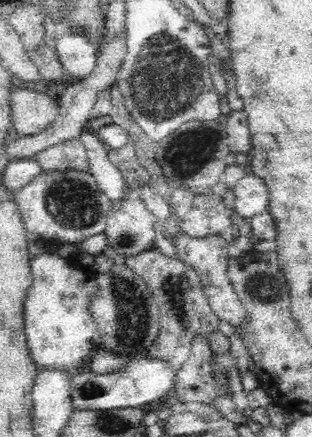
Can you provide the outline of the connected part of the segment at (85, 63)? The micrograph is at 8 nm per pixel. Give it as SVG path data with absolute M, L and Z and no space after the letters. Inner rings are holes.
M71 28L57 41L55 54L64 73L74 75L79 80L92 75L96 67L97 52L94 45Z

